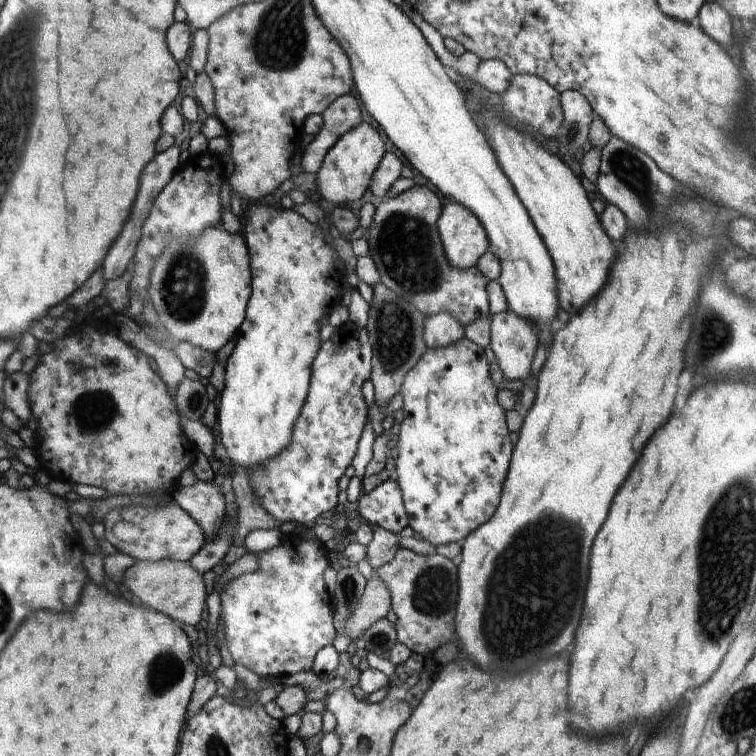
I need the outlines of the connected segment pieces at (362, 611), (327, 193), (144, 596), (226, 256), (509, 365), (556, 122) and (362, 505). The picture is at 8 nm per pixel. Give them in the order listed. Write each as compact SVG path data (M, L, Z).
M374 574L367 581L365 590L350 618L346 618L346 635L361 643L362 636L372 624L386 618L391 610L391 598L386 584Z
M362 122L358 128L346 132L328 150L322 165L316 172L315 183L320 198L327 202L333 202L337 207L346 207L348 202L360 200L369 190L372 174L386 153L386 146L376 129L366 122Z
M135 560L123 575L123 582L130 592L148 608L168 616L170 620L196 626L202 620L206 603L206 586L203 574L198 574L188 562L160 560L160 562Z
M221 224L208 226L204 234L176 238L168 242L168 248L160 254L160 258L152 266L148 298L166 326L166 330L178 341L192 344L202 351L218 353L229 341L236 339L240 326L246 318L246 308L252 294L250 258L242 233L229 234Z
M500 312L491 317L490 348L508 380L519 383L530 376L538 342L538 330L514 312Z
M512 74L510 86L500 94L501 105L498 109L509 113L510 118L517 119L518 124L528 126L545 138L556 140L560 136L564 112L562 112L561 93L552 88L544 78L532 74Z
M386 480L358 500L358 512L371 525L377 525L394 534L409 527L400 486L395 480Z

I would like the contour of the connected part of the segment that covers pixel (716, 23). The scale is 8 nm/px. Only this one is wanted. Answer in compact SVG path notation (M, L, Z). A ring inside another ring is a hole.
M705 2L698 12L697 22L701 30L724 49L731 46L734 34L729 14L716 2Z

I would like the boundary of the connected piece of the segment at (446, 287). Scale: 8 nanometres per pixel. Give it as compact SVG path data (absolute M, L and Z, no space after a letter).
M415 185L403 194L382 200L378 204L378 208L376 207L372 224L366 233L368 247L370 248L368 257L372 258L382 284L390 288L394 294L398 294L402 298L408 298L414 304L414 308L418 308L424 316L448 312L462 326L466 327L478 318L491 316L489 298L486 293L486 285L489 281L486 280L486 276L480 274L477 266L460 270L460 268L452 268L448 264L437 230L437 221L442 210L443 205L438 196L426 186Z

